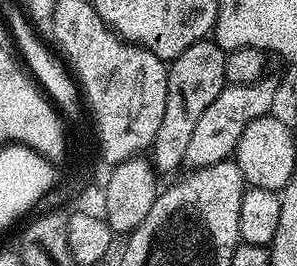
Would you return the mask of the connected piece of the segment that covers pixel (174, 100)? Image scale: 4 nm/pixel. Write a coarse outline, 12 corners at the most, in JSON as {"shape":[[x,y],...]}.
{"shape":[[207,38],[169,61],[155,172],[186,163],[196,122],[228,87]]}

